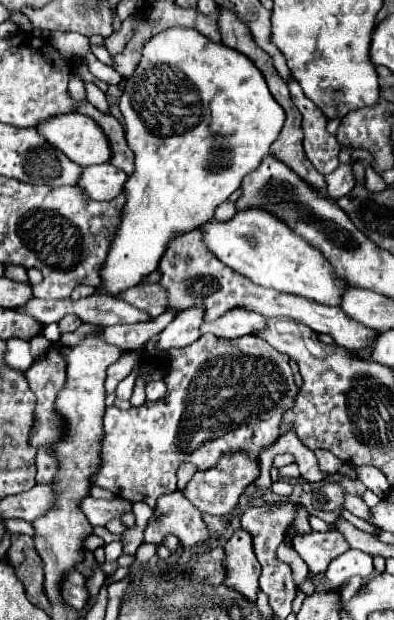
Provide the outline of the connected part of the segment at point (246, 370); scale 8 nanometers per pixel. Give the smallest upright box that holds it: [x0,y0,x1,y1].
[94,335,298,507]

